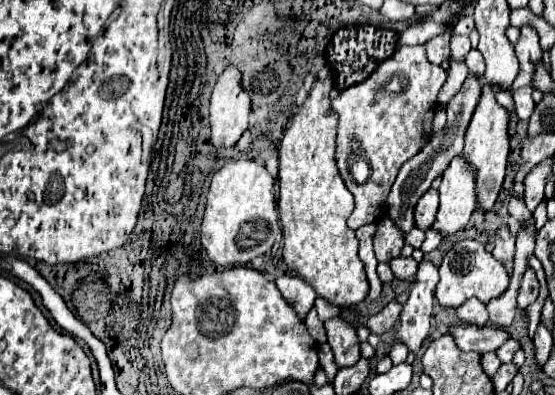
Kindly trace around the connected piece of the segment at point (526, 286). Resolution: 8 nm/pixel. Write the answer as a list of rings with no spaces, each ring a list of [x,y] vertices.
[[[527,268],[521,278],[521,286],[519,286],[519,296],[517,296],[519,308],[527,308],[531,302],[535,302],[537,294],[539,294],[539,282],[535,278],[533,268]]]

